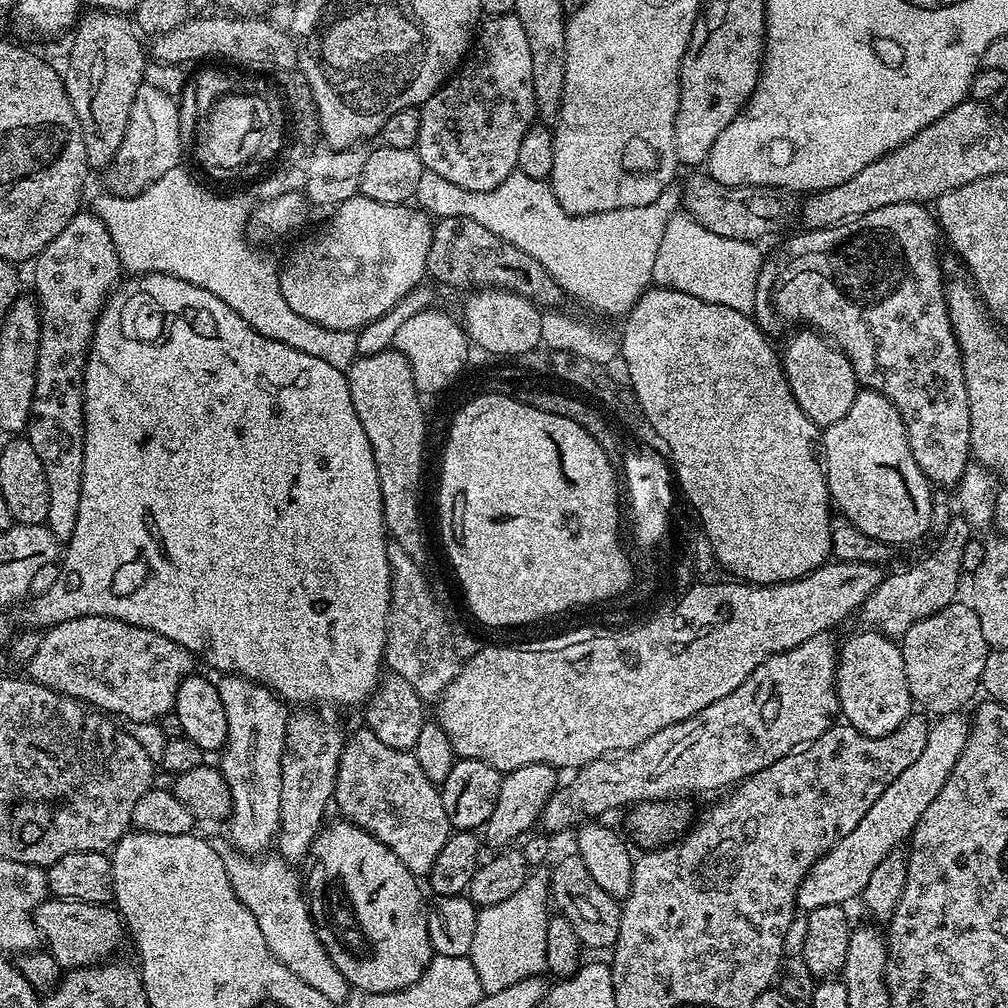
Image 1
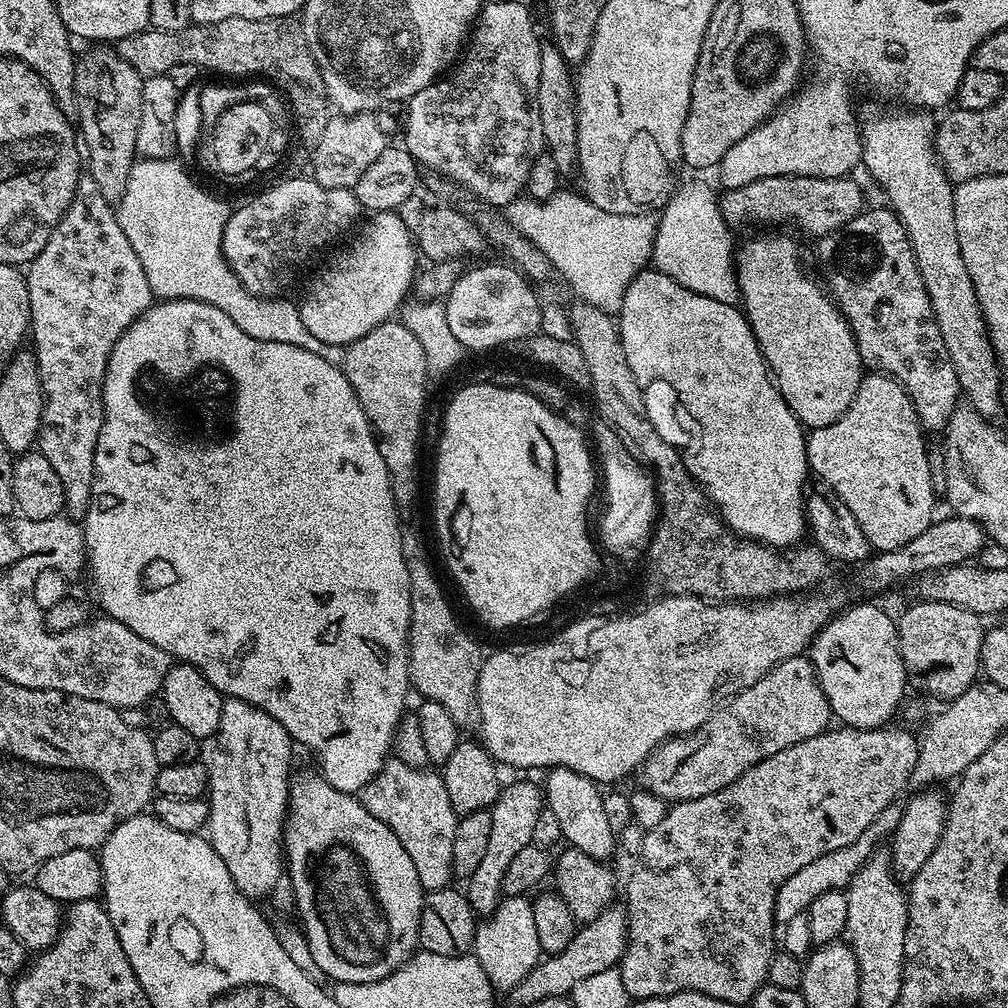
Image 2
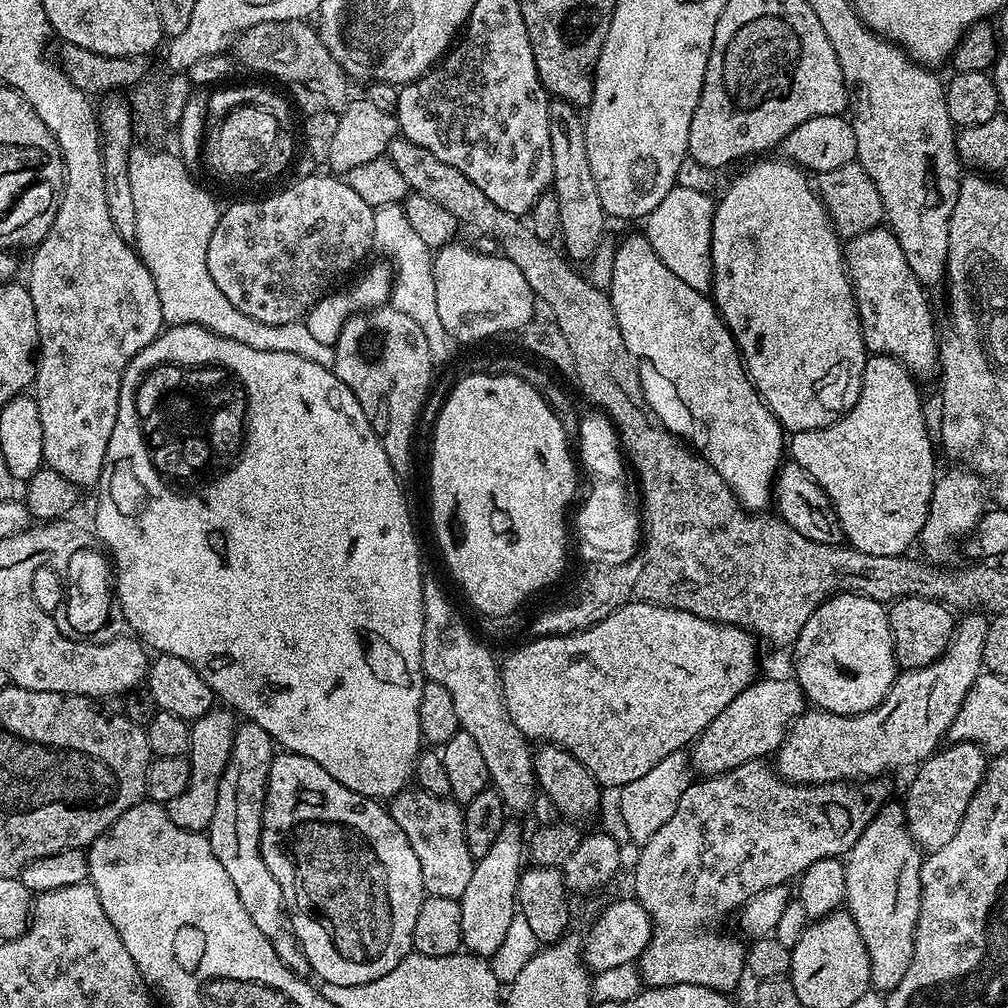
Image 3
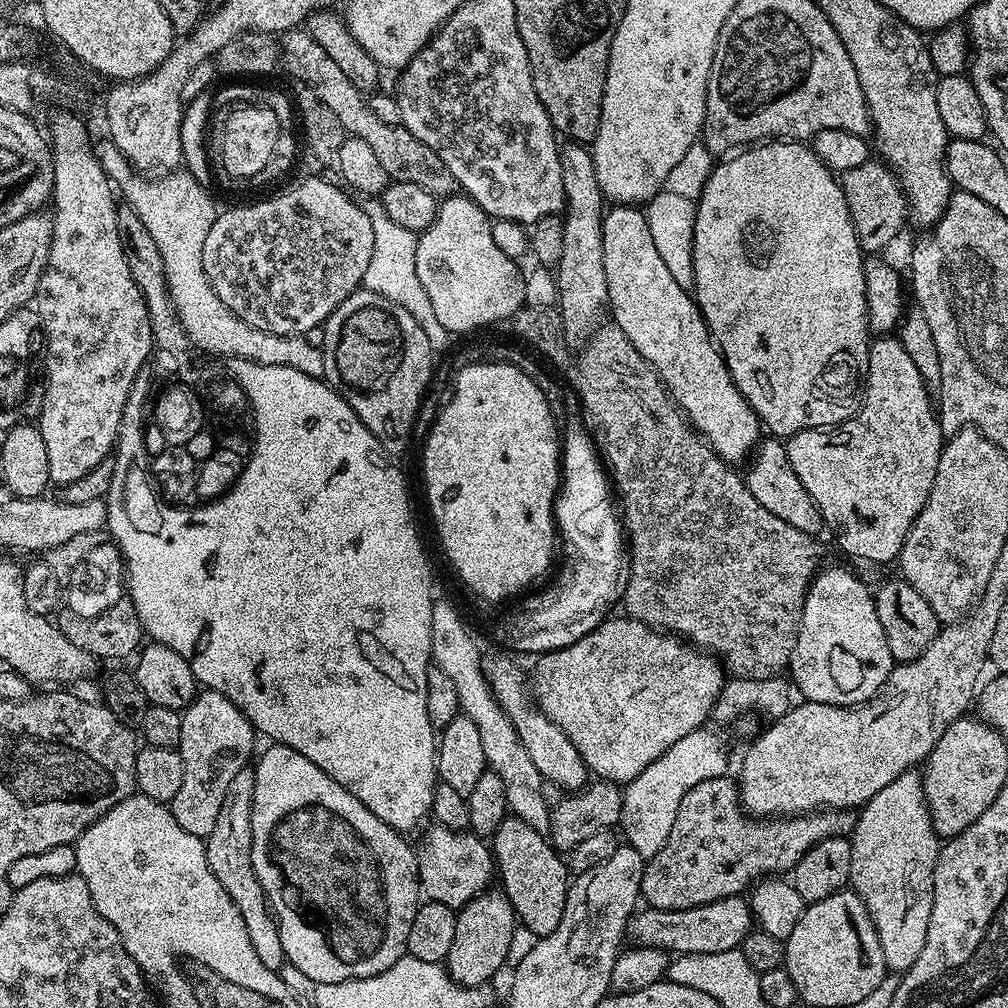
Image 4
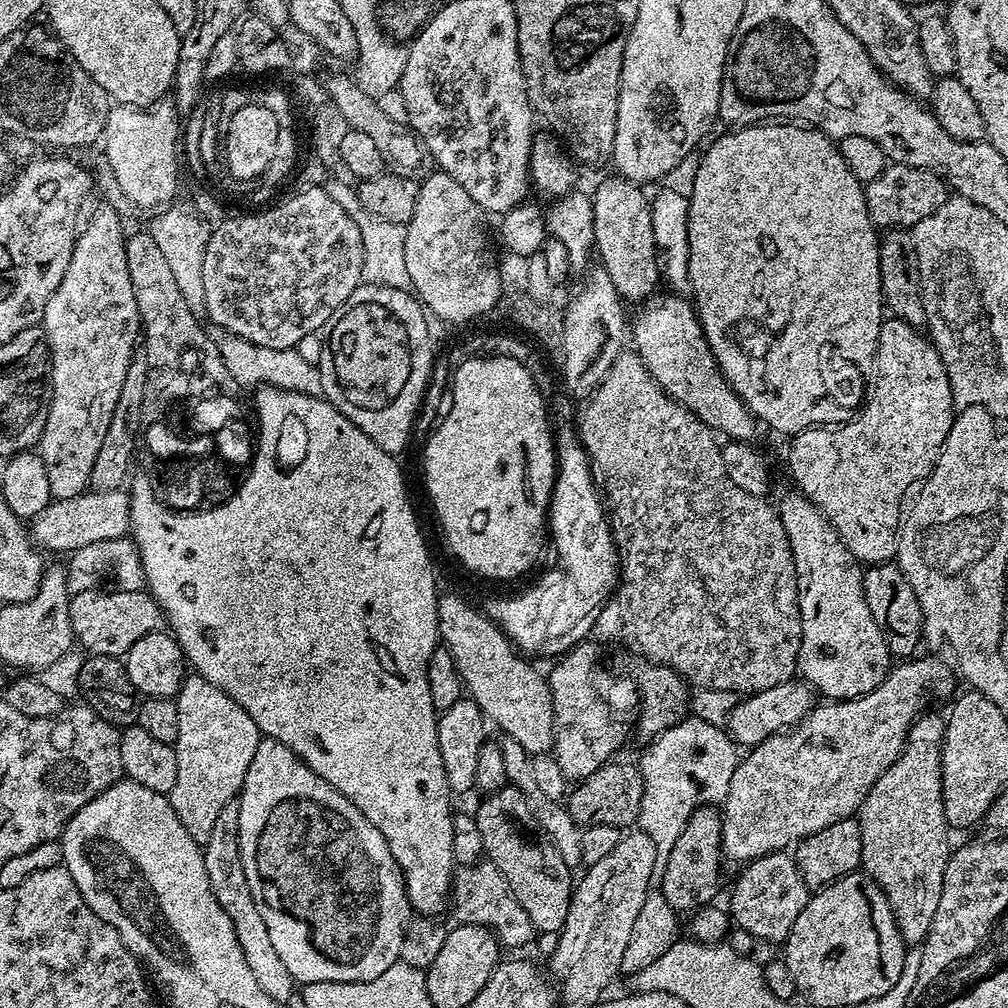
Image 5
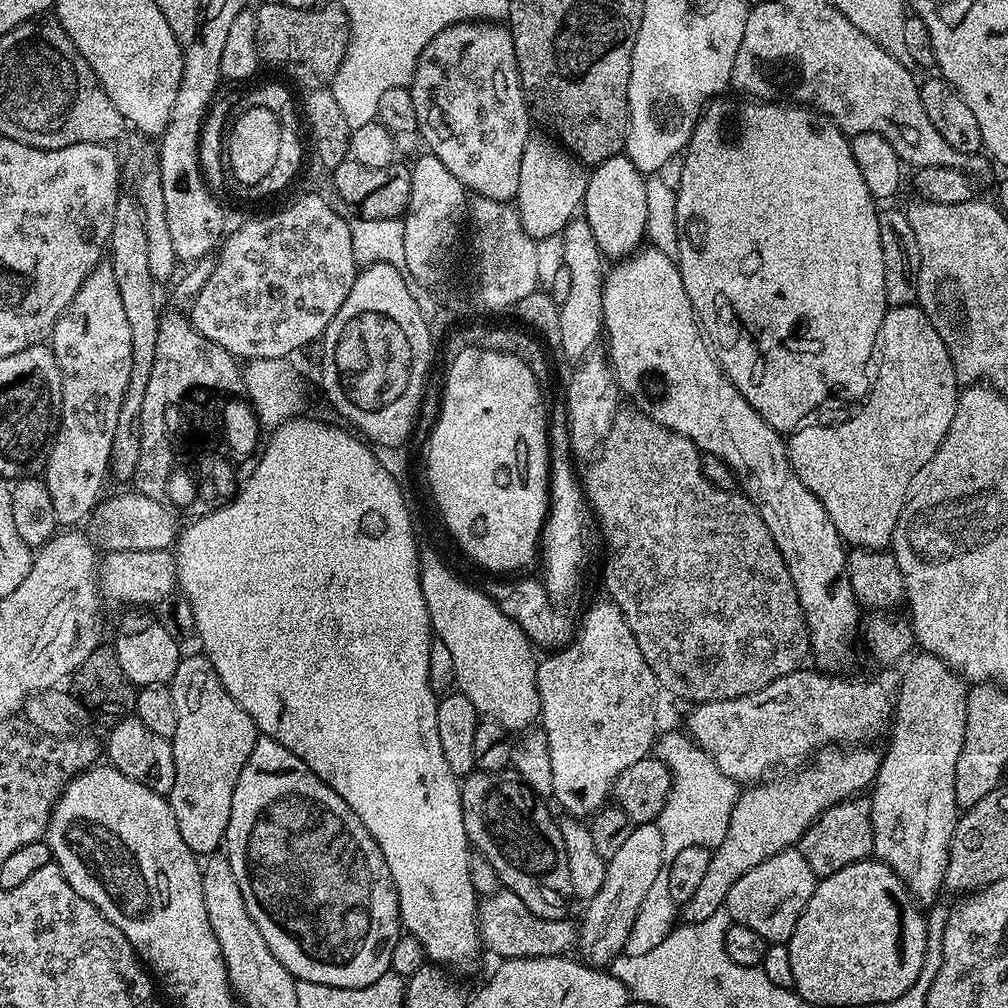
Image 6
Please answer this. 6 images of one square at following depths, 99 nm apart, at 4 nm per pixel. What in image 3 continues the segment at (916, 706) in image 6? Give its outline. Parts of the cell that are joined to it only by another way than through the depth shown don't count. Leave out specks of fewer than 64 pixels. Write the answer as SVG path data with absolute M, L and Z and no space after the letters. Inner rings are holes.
M900 802L884 804L870 826L862 830L858 842L854 842L854 846L846 853L846 911L854 918L858 932L862 934L862 942L866 942L866 950L870 954L871 987L881 994L895 990L898 982L902 982L906 970L910 970L910 958L914 958L916 927L922 902L921 863L922 849L916 844L907 826L904 806Z

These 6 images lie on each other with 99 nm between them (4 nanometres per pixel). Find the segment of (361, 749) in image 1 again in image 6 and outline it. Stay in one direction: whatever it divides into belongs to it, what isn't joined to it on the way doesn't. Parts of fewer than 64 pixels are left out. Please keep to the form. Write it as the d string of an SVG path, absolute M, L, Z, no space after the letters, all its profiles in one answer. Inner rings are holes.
M497 890L493 896L483 897L478 904L480 938L485 949L504 960L514 958L542 958L543 956L563 956L571 953L578 944L578 928L571 919L547 920L535 916L518 898L518 894L507 890Z

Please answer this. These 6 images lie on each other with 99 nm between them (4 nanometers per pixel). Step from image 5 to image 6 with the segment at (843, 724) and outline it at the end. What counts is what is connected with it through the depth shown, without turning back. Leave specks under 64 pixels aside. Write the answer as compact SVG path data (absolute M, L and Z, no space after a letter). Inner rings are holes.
M825 746L815 753L816 761L813 762L812 768L802 769L792 781L768 778L763 782L756 782L745 787L739 793L733 813L730 814L729 828L726 830L725 838L709 855L706 878L702 878L702 886L698 886L698 890L694 890L692 897L682 906L683 919L687 923L693 924L710 918L710 914L713 914L714 910L727 905L728 891L732 889L734 882L738 882L738 878L742 878L750 870L754 870L763 860L777 856L786 848L799 845L800 840L804 837L804 831L827 808L843 800L853 799L857 794L863 793L860 792L863 788L864 791L871 789L876 778L876 771L880 768L881 753L868 747L872 746L856 746L845 751L840 746Z

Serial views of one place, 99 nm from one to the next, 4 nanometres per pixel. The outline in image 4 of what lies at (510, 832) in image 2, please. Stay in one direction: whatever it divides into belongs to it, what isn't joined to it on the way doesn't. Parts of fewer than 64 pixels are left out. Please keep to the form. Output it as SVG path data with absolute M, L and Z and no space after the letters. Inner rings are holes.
M485 890L473 898L465 908L456 912L454 943L446 961L449 976L467 988L479 988L489 983L488 979L508 964L510 938L518 926L516 911L503 891Z

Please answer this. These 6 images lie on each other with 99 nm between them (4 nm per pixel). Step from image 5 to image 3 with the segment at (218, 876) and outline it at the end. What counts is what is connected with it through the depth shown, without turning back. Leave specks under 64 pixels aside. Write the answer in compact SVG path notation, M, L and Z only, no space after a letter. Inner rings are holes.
M244 722L237 727L230 762L218 786L218 806L214 806L214 818L206 833L214 858L222 862L222 870L226 870L230 882L234 882L234 890L238 890L238 902L242 902L246 914L250 914L254 926L269 938L276 938L286 928L282 886L278 886L274 874L266 870L260 849L264 800L267 798L273 755L274 742L262 726Z

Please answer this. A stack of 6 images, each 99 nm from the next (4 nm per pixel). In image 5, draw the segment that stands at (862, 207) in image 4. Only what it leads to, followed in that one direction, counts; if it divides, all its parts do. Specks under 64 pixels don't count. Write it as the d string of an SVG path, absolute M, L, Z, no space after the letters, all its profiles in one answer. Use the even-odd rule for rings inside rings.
M889 163L882 174L878 174L878 178L864 184L868 213L872 223L880 230L910 230L918 222L922 222L922 218L930 218L934 210L945 207L949 203L948 196L950 197L950 189L943 178L935 176L926 168L901 164Z

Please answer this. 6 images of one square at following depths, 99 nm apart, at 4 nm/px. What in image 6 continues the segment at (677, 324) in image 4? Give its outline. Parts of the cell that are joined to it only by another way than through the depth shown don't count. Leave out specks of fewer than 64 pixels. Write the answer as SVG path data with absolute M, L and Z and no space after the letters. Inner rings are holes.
M627 155L606 158L606 162L595 165L588 177L588 185L582 205L582 218L594 230L594 242L606 258L627 258L637 251L646 240L646 176L639 172Z

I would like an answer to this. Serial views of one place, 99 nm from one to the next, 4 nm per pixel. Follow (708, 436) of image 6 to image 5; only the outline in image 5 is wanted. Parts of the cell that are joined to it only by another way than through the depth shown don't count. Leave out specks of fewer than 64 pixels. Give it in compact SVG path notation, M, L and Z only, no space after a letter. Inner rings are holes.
M657 295L651 303L644 306L649 308L644 308L637 314L633 324L631 321L631 347L662 391L689 408L705 426L717 434L725 432L727 439L732 442L751 441L751 436L758 429L758 421L716 365L695 307L683 295L667 295ZM791 491L781 498L778 511L794 558L802 618L798 672L829 701L855 700L883 682L893 667L894 657L888 651L882 630L878 630L878 622L874 622L874 614L870 614L870 606L866 606L865 569L861 561L850 554L838 530L803 492Z

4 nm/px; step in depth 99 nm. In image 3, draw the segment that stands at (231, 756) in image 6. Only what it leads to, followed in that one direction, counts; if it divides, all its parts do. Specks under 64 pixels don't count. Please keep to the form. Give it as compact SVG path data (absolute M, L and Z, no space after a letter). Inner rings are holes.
M216 706L202 718L191 721L190 727L192 729L190 782L186 790L182 790L182 794L178 794L178 798L170 801L166 807L170 822L174 822L174 826L182 826L182 830L191 832L207 833L210 822L214 818L214 806L218 806L218 786L230 762L238 720L231 711Z

